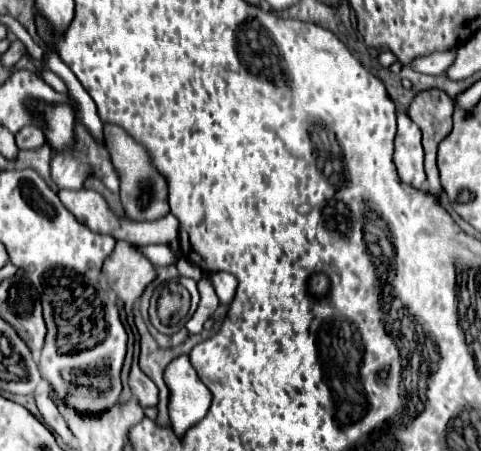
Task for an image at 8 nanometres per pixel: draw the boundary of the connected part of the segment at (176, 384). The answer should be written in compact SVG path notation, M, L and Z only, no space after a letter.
M189 355L175 357L167 365L163 377L169 387L171 425L179 435L183 435L189 425L195 425L199 419L205 417L211 405L211 393L203 385L203 381L199 381Z

